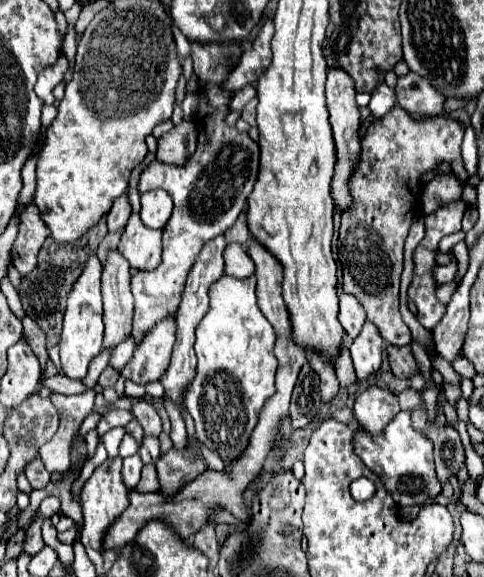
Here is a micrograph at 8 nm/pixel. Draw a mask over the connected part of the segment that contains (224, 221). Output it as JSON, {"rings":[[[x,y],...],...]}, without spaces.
{"rings":[[[191,43],[193,49],[193,69],[201,83],[205,83],[205,91],[199,97],[199,113],[195,117],[195,125],[199,131],[197,151],[185,163],[185,167],[165,165],[161,161],[153,161],[143,173],[139,181],[139,191],[165,189],[173,203],[173,215],[163,229],[163,261],[153,271],[137,271],[133,281],[133,297],[135,297],[135,313],[133,313],[133,337],[135,345],[139,345],[143,333],[151,329],[161,317],[175,313],[181,301],[181,291],[185,287],[187,271],[191,271],[191,263],[195,263],[203,245],[217,235],[223,235],[237,221],[239,213],[247,205],[247,197],[253,191],[259,171],[259,147],[249,139],[247,133],[239,133],[235,127],[225,125],[225,117],[229,113],[231,95],[219,89],[219,83],[225,75],[231,73],[233,65],[239,61],[243,49],[241,45],[201,45]]]}

